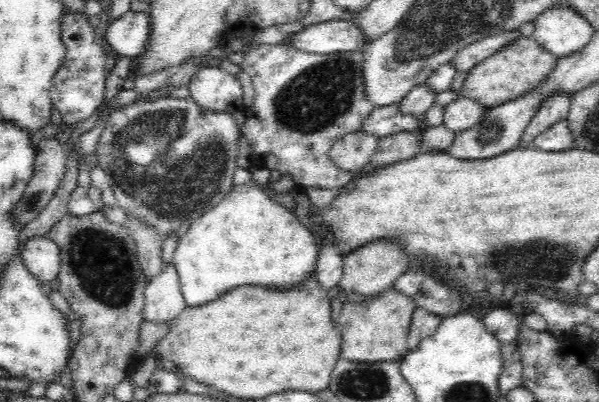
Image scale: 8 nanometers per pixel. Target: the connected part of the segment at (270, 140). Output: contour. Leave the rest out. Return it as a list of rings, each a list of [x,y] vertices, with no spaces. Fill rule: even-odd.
[[[284,43],[282,45],[257,45],[250,49],[249,52],[244,53],[244,60],[239,65],[241,70],[250,76],[252,84],[254,85],[254,96],[250,111],[246,114],[244,125],[241,127],[241,134],[248,140],[254,150],[253,160],[257,165],[264,166],[270,170],[278,170],[282,175],[290,174],[298,189],[305,192],[306,188],[342,188],[352,180],[352,173],[346,172],[342,168],[338,168],[336,163],[330,159],[330,150],[336,141],[340,141],[342,137],[347,134],[360,131],[364,128],[364,122],[368,120],[368,116],[376,109],[376,103],[368,97],[365,90],[364,75],[362,74],[362,67],[364,62],[364,55],[361,51],[354,51],[348,53],[334,53],[334,54],[314,54],[312,51],[298,49],[298,47]]]

